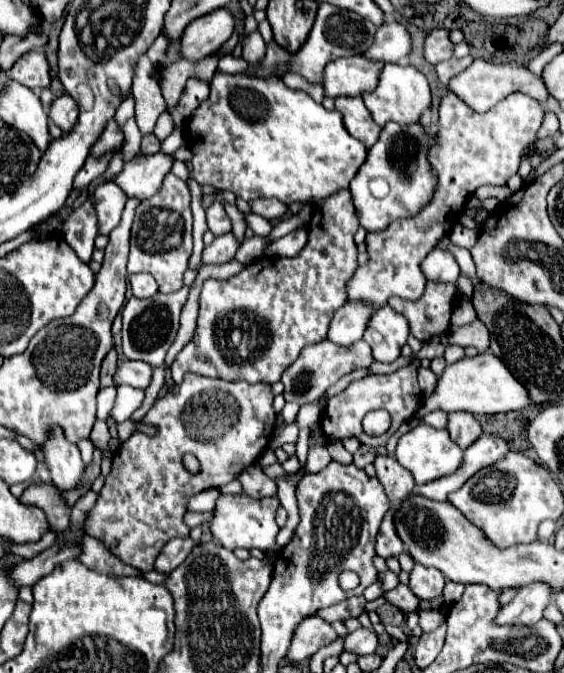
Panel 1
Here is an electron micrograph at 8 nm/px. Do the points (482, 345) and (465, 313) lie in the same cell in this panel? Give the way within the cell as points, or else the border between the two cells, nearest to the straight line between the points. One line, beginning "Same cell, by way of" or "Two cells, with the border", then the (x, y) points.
Two cells, with the border (451, 326), (466, 326), (478, 319)

